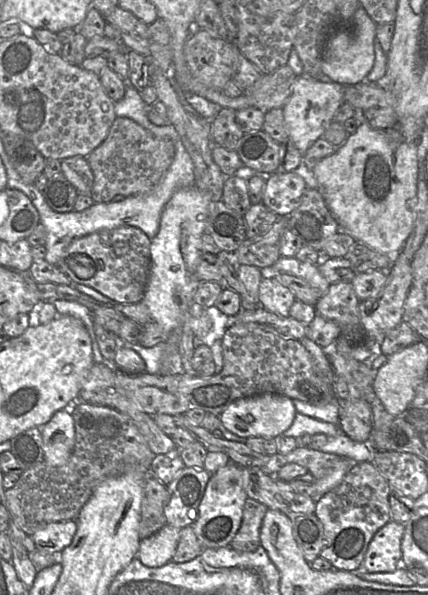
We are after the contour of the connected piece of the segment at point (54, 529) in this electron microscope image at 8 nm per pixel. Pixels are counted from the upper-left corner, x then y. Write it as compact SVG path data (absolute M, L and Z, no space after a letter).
M73 520L48 524L31 537L36 550L47 554L61 553L63 549L71 544L76 531L77 523Z

